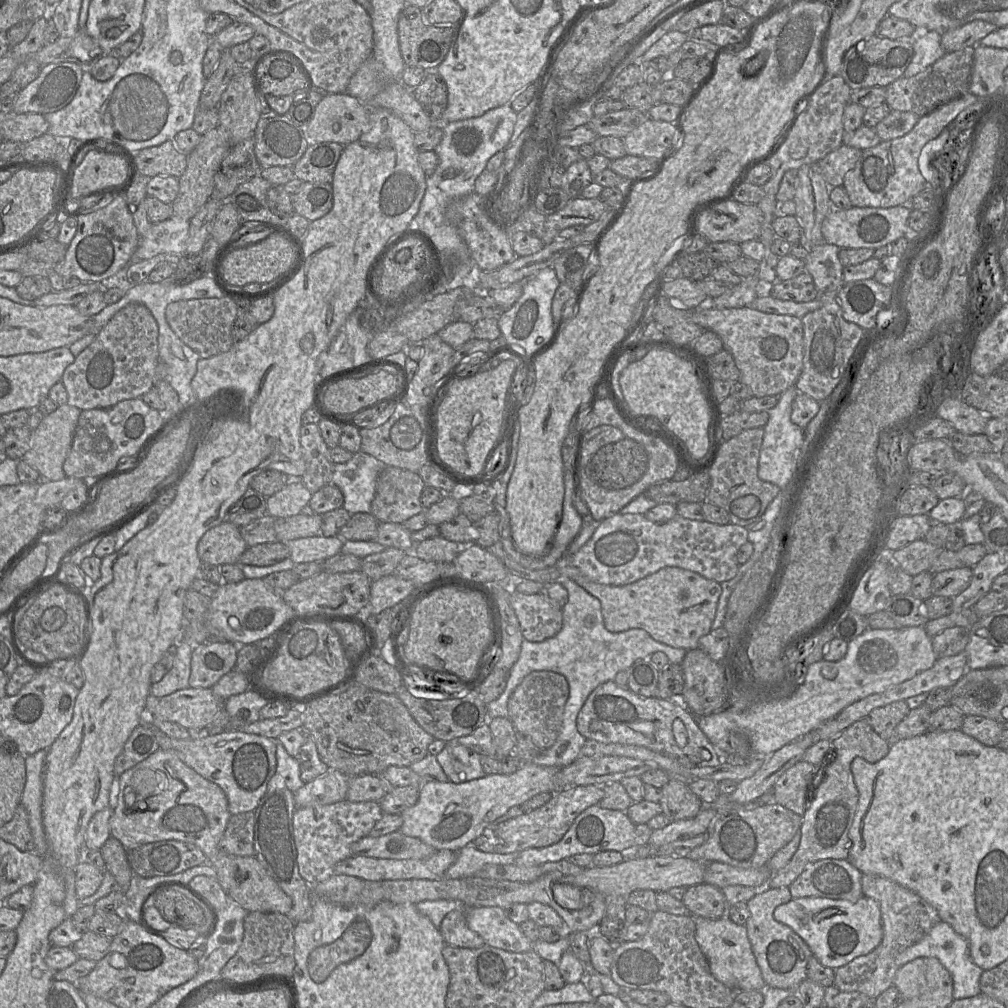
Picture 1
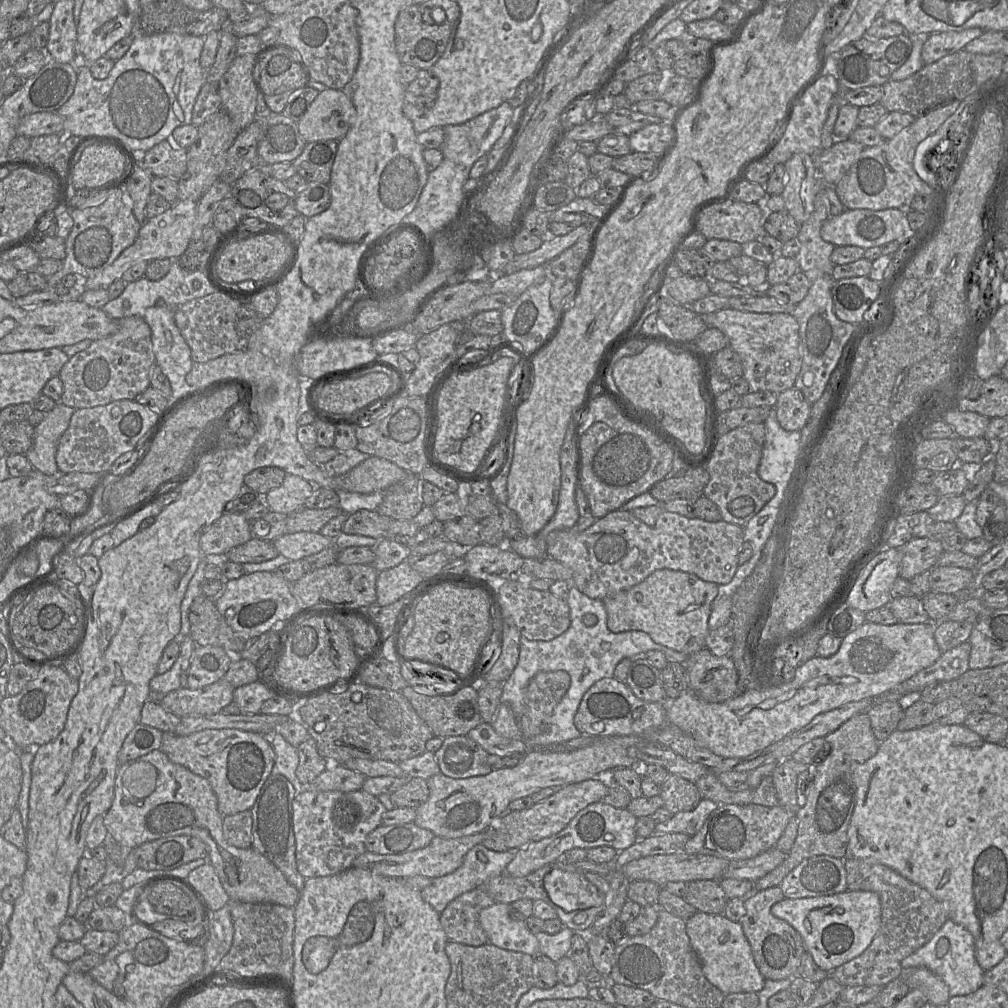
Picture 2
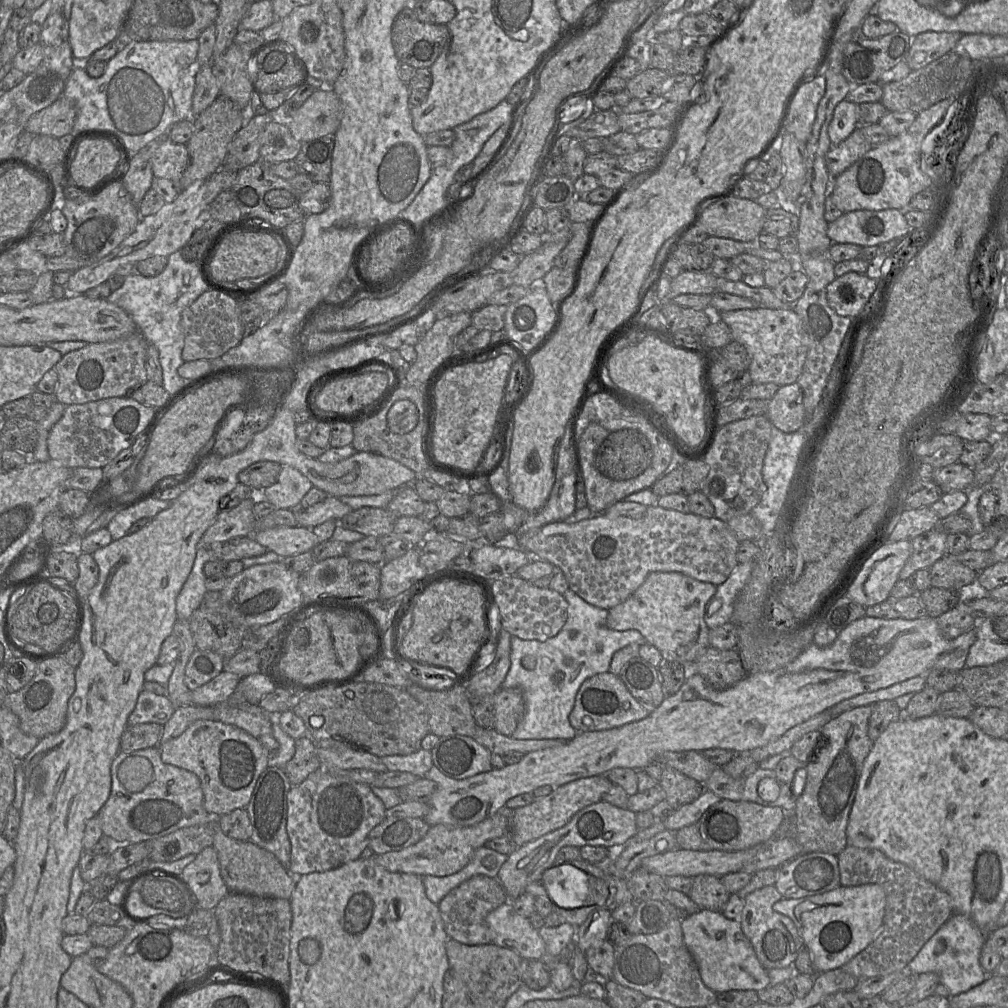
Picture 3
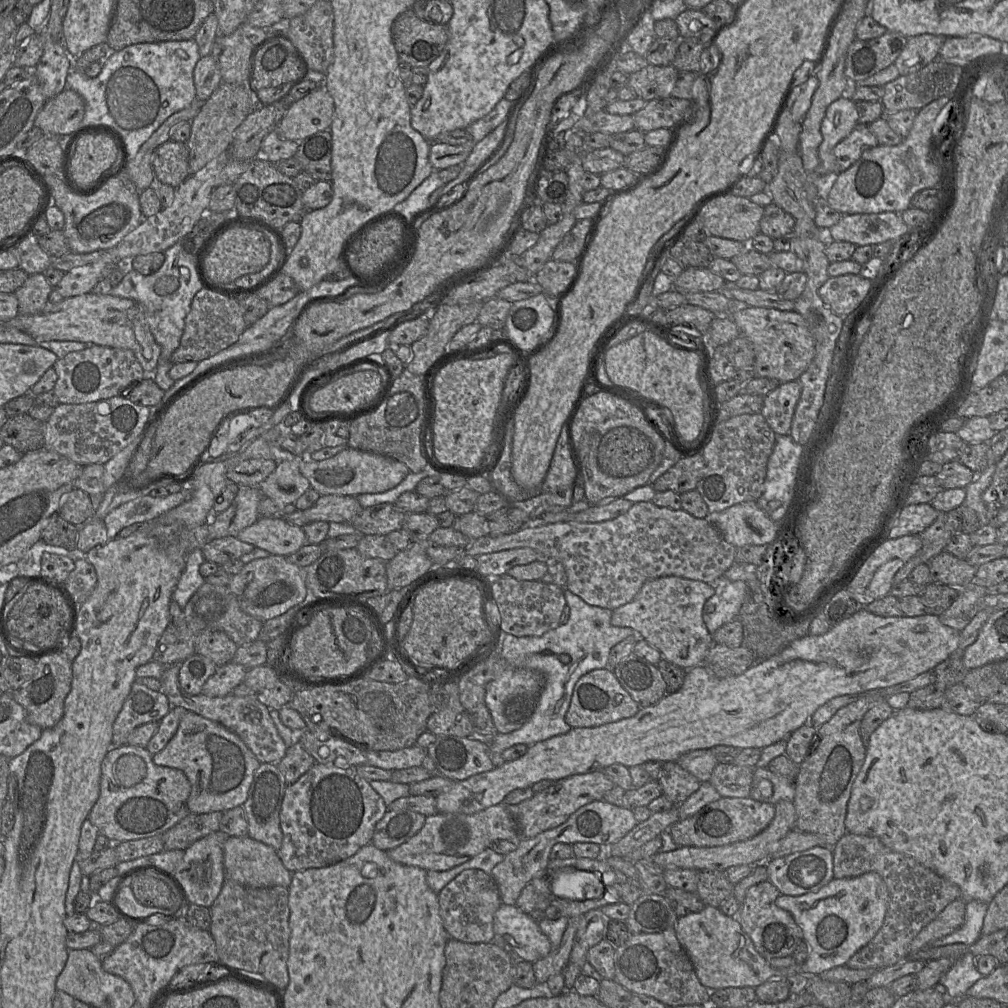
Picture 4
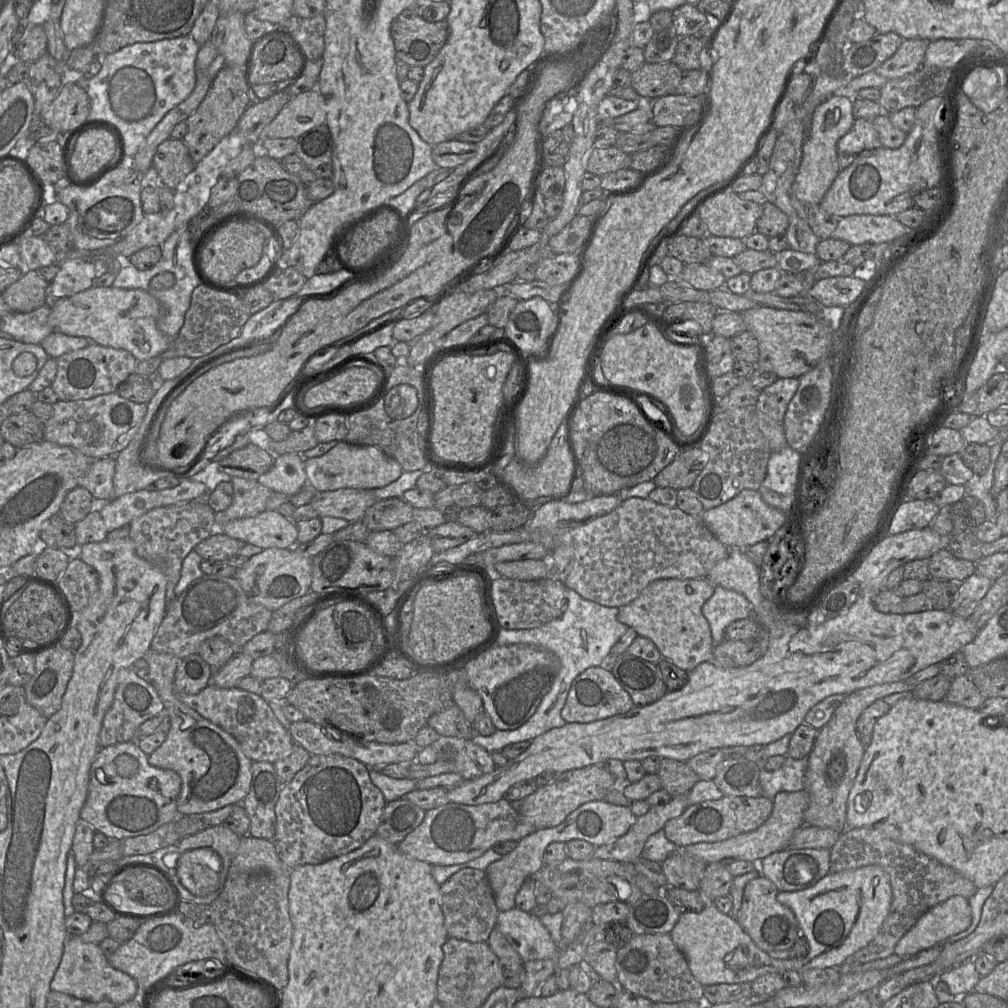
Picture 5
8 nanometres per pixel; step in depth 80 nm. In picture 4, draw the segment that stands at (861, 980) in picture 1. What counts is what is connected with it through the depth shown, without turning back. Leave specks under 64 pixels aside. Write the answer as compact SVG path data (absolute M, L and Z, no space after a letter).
M846 834L832 847L834 878L849 878L867 872L876 872L884 880L889 894L888 908L884 922L872 940L858 950L845 965L854 969L879 970L896 964L909 955L909 945L920 930L930 923L952 901L962 898L960 888L924 866L913 857L896 852L885 846L877 837Z

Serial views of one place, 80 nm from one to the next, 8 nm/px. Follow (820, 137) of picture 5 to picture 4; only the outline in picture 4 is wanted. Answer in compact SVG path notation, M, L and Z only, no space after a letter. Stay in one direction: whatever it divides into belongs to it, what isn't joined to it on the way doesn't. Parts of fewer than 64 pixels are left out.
M842 95L833 101L826 109L821 123L822 142L818 149L819 165L814 173L825 178L825 187L840 173L836 173L834 147L846 138L858 123L856 102L849 95Z

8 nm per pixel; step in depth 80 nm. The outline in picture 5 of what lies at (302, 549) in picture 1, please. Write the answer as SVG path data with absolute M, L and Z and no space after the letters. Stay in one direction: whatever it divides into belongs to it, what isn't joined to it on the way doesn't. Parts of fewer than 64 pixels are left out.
M267 509L254 517L231 520L222 531L231 538L262 549L292 548L296 546L298 536L296 524L291 518Z

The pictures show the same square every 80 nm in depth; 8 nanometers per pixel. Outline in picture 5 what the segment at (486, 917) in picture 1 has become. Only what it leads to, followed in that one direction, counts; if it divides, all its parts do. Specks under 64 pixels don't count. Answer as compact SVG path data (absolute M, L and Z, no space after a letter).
M517 907L499 911L496 928L524 962L559 956L559 947L540 918Z

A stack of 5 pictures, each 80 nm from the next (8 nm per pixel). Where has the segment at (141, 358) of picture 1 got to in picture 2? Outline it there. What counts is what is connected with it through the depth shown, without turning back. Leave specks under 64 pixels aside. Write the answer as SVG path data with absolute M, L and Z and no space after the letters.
M141 317L121 318L114 334L92 341L88 348L70 357L62 367L59 373L63 383L60 402L74 409L82 409L117 400L135 400L150 386L150 371L154 364L149 325Z

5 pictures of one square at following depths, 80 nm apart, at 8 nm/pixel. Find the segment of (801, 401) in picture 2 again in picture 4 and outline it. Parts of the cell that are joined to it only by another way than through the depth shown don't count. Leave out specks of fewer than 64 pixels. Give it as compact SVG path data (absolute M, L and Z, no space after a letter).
M798 380L780 383L764 396L761 415L776 435L789 435L796 405L800 399Z

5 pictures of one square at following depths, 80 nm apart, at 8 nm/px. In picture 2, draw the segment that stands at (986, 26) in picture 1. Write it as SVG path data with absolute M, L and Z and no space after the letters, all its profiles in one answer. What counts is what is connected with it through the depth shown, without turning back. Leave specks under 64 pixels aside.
M974 27L962 31L948 31L930 34L922 48L921 58L925 65L962 50L967 43L982 35L981 28Z

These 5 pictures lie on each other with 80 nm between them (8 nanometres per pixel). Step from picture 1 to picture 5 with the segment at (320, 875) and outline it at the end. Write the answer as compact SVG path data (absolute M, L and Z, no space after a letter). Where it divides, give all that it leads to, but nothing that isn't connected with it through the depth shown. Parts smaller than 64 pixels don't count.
M341 754L311 755L291 782L283 786L275 805L275 835L271 841L287 868L319 864L349 853L376 834L386 802L382 792L372 783L369 771L368 766L353 757Z

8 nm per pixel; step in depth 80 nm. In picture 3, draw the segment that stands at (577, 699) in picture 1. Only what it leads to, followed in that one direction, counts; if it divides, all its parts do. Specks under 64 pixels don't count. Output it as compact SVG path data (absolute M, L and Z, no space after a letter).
M570 588L566 590L563 596L568 603L568 618L556 636L546 641L524 640L517 636L511 637L511 664L501 688L520 689L525 703L523 718L511 736L514 739L574 739L578 731L570 724L569 715L574 707L576 694L582 683L596 674L608 672L612 657L616 651L631 644L642 645L647 643L637 630L616 631L609 629L606 625L609 610L587 603Z

